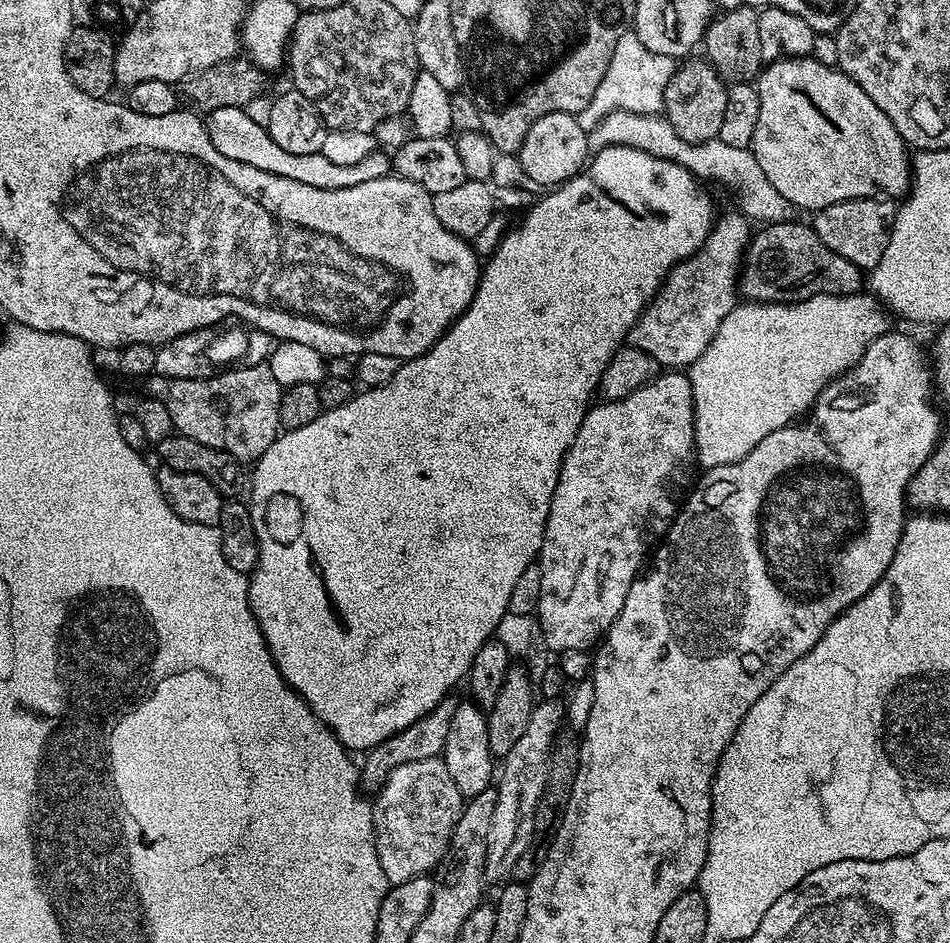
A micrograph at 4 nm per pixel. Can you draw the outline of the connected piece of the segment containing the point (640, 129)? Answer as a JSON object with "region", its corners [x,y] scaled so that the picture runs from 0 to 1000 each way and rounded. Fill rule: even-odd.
{"region":[[[644,118],[632,127],[629,134],[620,137],[618,141],[618,155],[621,159],[632,160],[646,154],[660,153],[667,158],[687,163],[688,166],[708,171],[734,190],[743,189],[777,199],[780,216],[778,220],[788,234],[800,233],[801,239],[806,239],[824,238],[835,232],[834,215],[823,210],[823,206],[819,206],[819,201],[812,196],[791,158],[765,154],[758,145],[737,152],[722,151],[721,147],[714,145],[709,140],[709,134],[706,134],[698,122],[672,122],[663,118]]]}

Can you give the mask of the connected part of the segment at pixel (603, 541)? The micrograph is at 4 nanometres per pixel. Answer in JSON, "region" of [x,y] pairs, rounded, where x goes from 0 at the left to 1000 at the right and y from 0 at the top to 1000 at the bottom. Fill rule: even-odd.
{"region":[[[696,393],[689,403],[676,408],[675,411],[667,414],[662,420],[657,420],[654,424],[636,424],[631,427],[624,427],[620,432],[619,437],[613,443],[613,452],[608,452],[608,458],[604,460],[602,472],[599,473],[598,480],[594,484],[587,503],[587,515],[583,515],[583,528],[579,532],[579,545],[575,549],[573,574],[568,580],[566,597],[571,604],[571,630],[563,652],[566,654],[569,670],[573,673],[574,688],[578,692],[581,690],[585,694],[593,694],[598,690],[622,688],[622,683],[627,678],[628,682],[639,671],[640,665],[652,655],[655,643],[659,638],[659,630],[664,626],[667,616],[672,614],[672,608],[675,606],[674,597],[677,596],[678,589],[680,589],[680,594],[687,578],[707,559],[707,552],[712,550],[713,542],[717,538],[722,523],[729,516],[731,506],[735,501],[731,452],[728,451],[731,448],[728,410],[719,393]]]}

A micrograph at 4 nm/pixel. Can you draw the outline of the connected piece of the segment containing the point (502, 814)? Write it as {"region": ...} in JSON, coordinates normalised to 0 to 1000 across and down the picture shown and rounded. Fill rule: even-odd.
{"region":[[[569,741],[561,750],[558,770],[554,770],[549,783],[545,783],[541,795],[537,795],[537,800],[529,803],[531,815],[527,819],[525,815],[524,819],[520,872],[516,872],[516,889],[509,919],[509,931],[515,938],[525,938],[534,934],[545,910],[549,910],[549,906],[554,906],[556,900],[561,898],[560,887],[565,885],[564,860],[577,832],[577,818],[581,815],[581,799],[591,779],[589,771],[595,771],[595,768],[595,748],[588,741]]]}

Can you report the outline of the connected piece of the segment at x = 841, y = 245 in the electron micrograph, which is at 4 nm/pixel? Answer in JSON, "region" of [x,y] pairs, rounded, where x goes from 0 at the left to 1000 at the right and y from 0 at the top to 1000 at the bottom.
{"region":[[[935,210],[887,212],[858,222],[856,229],[859,230],[853,233],[853,241],[861,248],[861,252],[865,252],[865,257],[869,257],[869,261],[874,261],[874,265],[878,265],[878,269],[886,269],[886,274],[907,286],[917,286],[924,282],[924,278],[928,278],[928,269],[933,269],[944,224],[944,217]]]}

